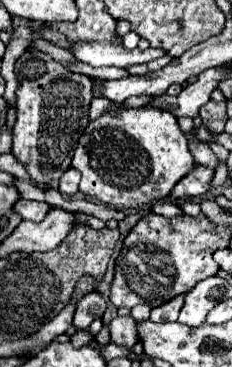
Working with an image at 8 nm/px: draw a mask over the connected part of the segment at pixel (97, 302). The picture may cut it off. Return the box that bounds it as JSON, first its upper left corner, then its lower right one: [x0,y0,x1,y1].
[72,292,106,330]

